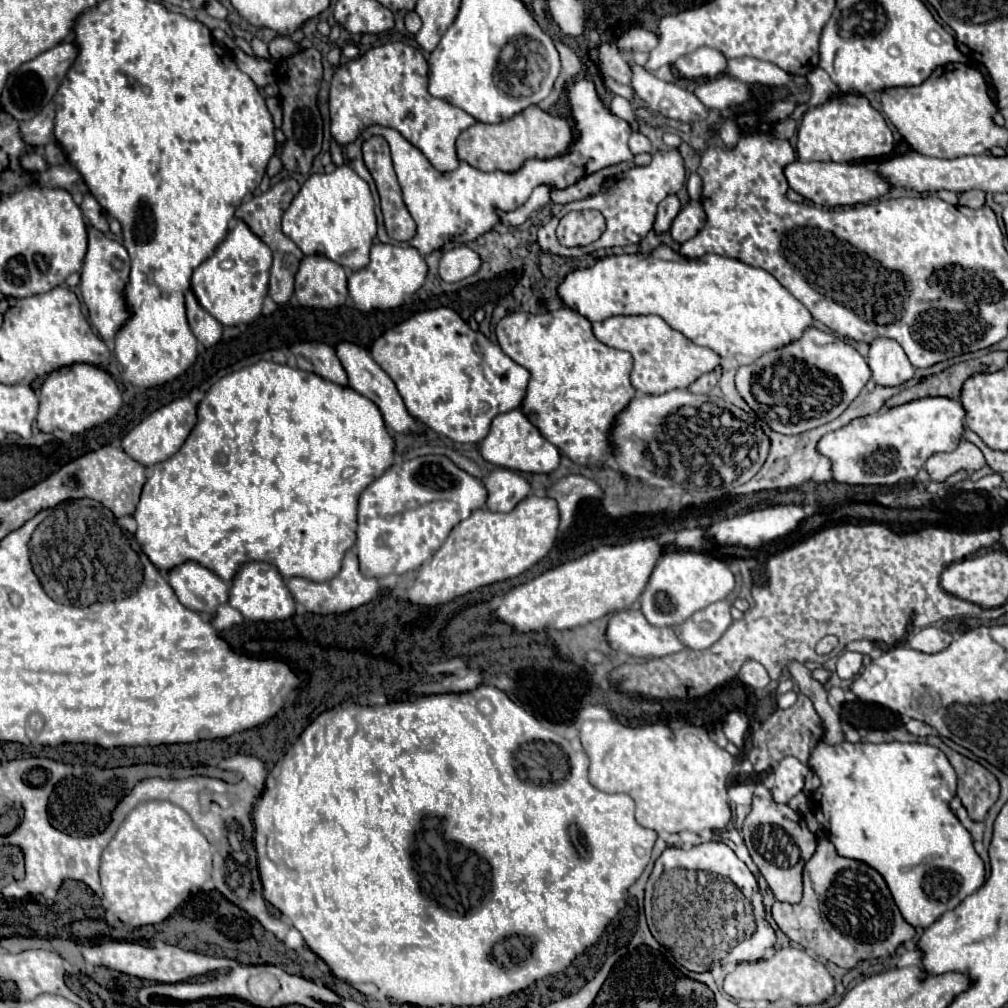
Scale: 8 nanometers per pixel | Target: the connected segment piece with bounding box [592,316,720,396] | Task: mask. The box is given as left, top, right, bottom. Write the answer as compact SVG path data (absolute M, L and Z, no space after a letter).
M612 316L594 322L594 336L616 350L626 350L634 358L630 382L638 392L660 396L676 388L688 388L702 374L712 372L720 364L720 356L710 348L690 342L680 332L672 330L660 316Z

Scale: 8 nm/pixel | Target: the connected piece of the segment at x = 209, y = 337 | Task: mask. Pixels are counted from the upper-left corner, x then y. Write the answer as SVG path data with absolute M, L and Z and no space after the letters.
M192 290L186 292L186 312L188 312L188 324L200 344L210 348L222 338L222 324L198 304Z

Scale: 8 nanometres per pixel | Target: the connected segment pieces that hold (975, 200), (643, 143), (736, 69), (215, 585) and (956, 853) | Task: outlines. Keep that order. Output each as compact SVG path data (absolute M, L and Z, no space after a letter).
M971 190L959 194L958 204L977 209L985 204L985 193L980 190Z
M632 132L632 136L630 136L630 150L632 150L632 154L652 152L652 144L650 144L650 140L644 134Z
M736 58L736 60L728 60L728 68L726 72L736 78L742 80L746 84L768 84L768 86L784 86L792 80L792 74L784 72L782 68L778 68L772 62L764 62L758 58Z
M184 562L180 566L174 566L170 572L168 572L168 582L172 586L172 590L176 592L178 600L190 608L190 610L196 610L200 614L214 614L216 608L224 602L228 602L228 584L218 578L214 572L210 572L208 568L204 568L202 564L198 562Z
M824 740L818 742L812 752L810 752L810 760L806 762L820 778L820 788L812 794L812 808L814 808L814 814L816 818L822 822L822 828L826 830L826 836L830 838L830 842L836 846L836 852L840 856L846 856L846 858L854 858L854 860L862 860L866 862L868 866L872 866L874 870L878 870L890 892L892 892L892 898L896 902L896 906L900 908L904 920L908 924L912 924L914 928L916 926L922 926L922 928L928 928L932 922L936 922L946 910L954 910L966 896L970 896L972 892L976 892L982 884L984 884L984 862L982 858L976 854L974 846L972 846L972 836L970 832L960 824L960 820L954 816L954 812L950 810L950 800L956 796L956 772L952 768L952 764L948 762L946 754L934 746L928 746L928 744L902 744L902 742L888 742L888 744L864 744L864 742L840 742L840 744L826 744Z

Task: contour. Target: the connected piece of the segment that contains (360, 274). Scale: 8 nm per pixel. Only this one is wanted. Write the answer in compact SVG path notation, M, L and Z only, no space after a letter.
M378 242L370 248L368 266L348 276L348 294L354 300L354 306L362 312L370 312L372 308L376 310L396 308L402 304L404 296L414 294L424 284L426 272L428 266L416 248L400 248Z

